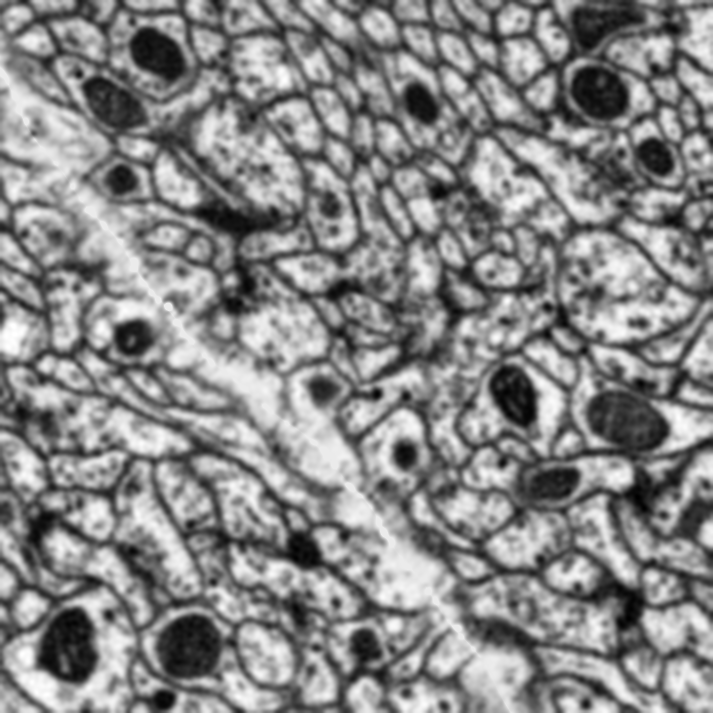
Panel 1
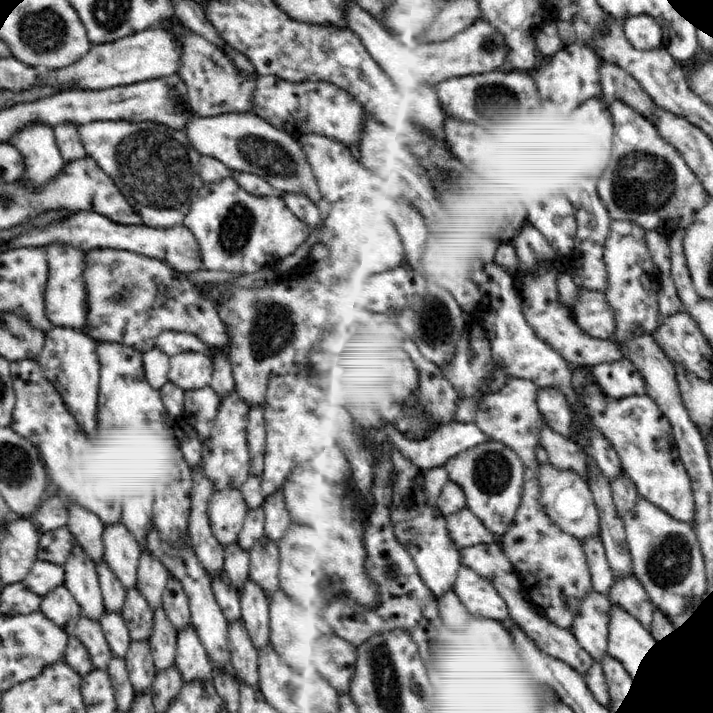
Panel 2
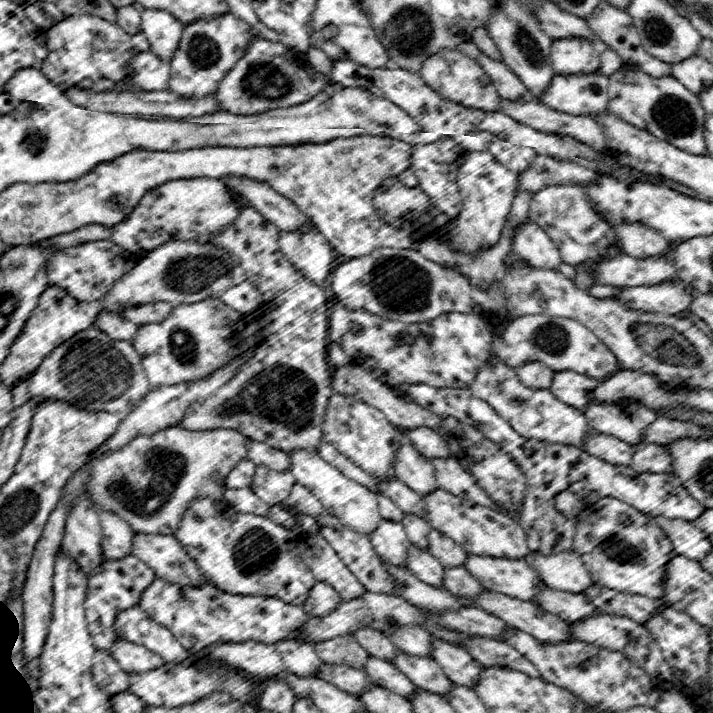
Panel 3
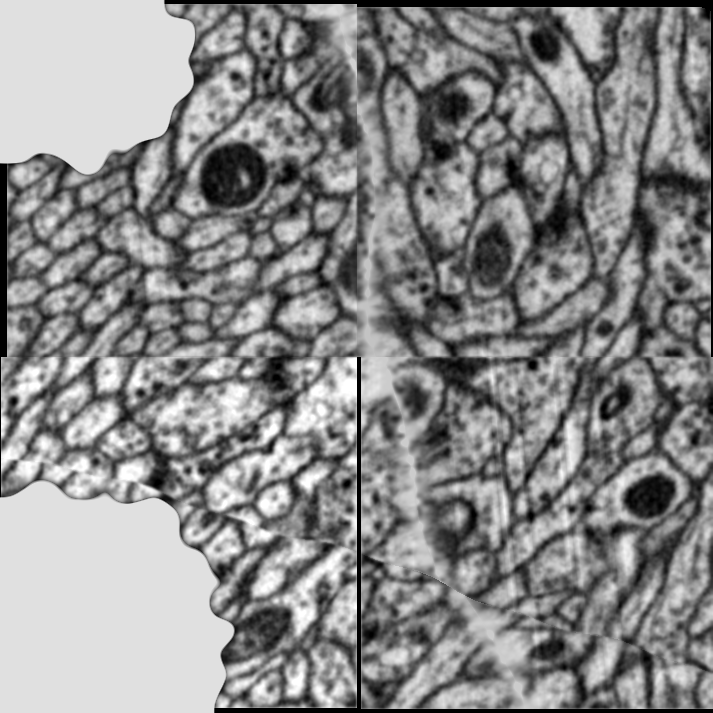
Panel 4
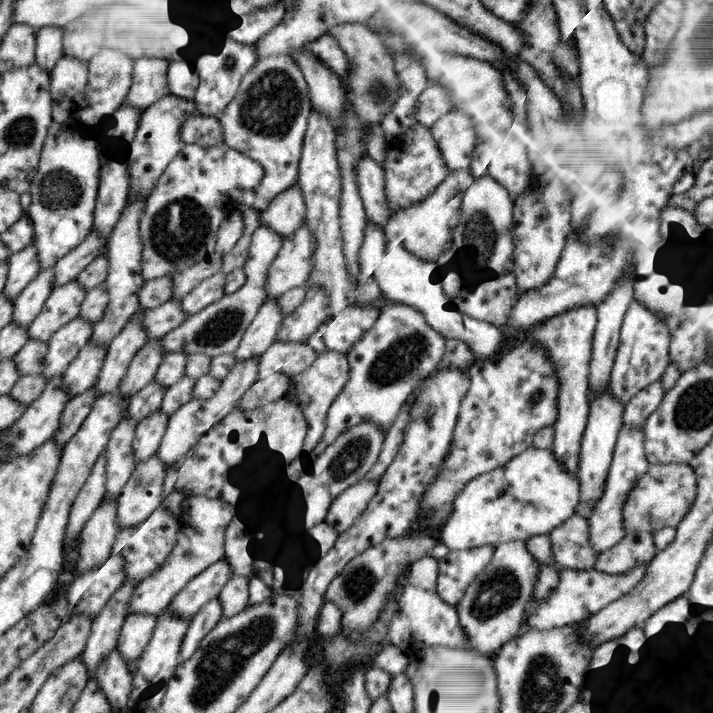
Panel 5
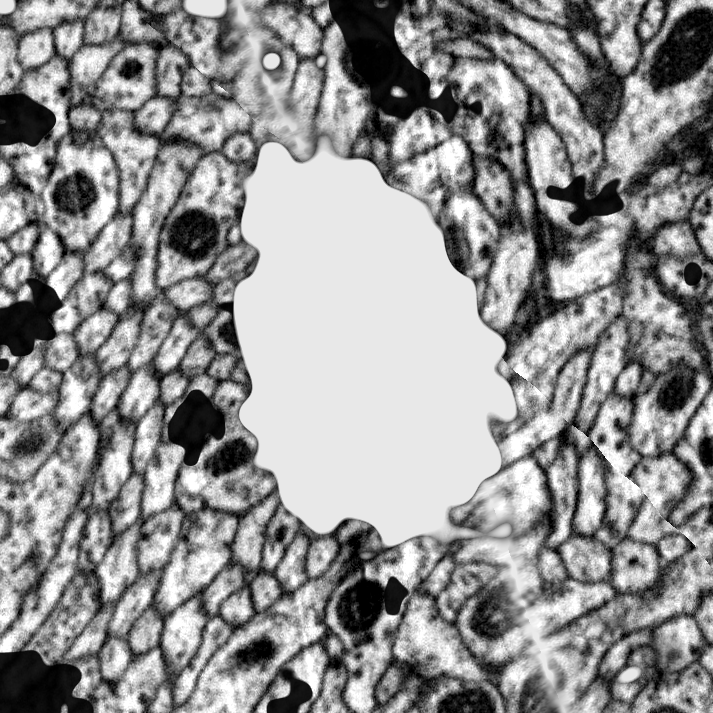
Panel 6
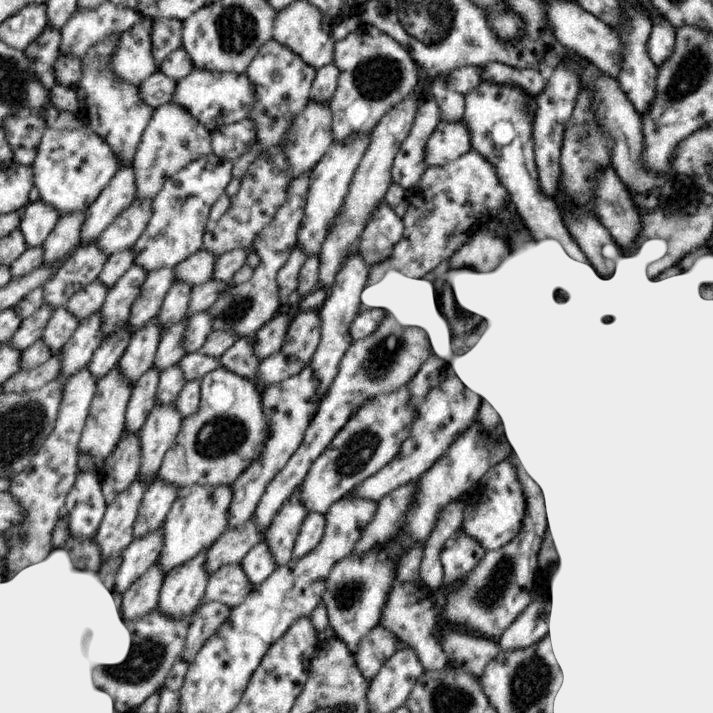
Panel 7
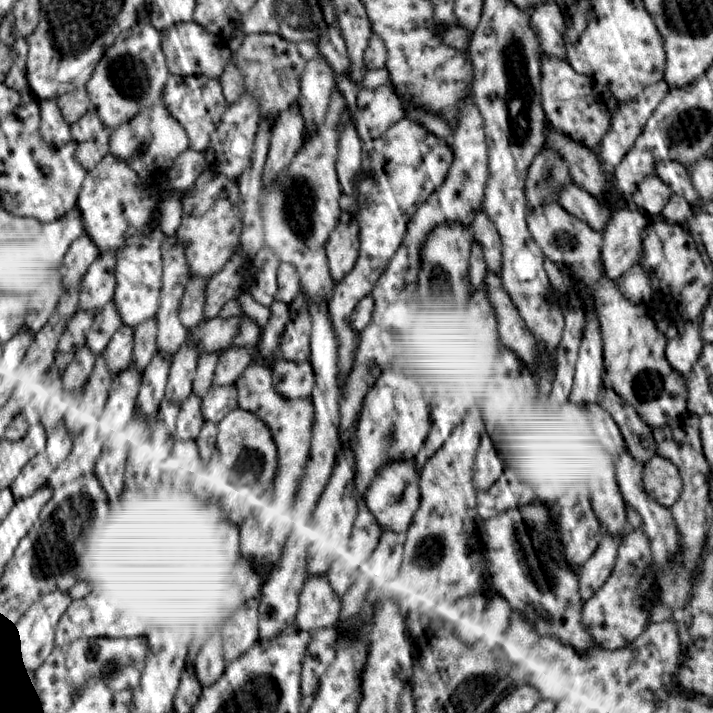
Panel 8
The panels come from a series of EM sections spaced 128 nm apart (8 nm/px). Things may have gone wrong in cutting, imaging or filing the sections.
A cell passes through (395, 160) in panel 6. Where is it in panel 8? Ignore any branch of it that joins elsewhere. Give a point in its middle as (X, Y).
(378, 109)

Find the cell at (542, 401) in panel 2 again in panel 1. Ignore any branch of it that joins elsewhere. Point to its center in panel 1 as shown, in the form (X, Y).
(145, 385)

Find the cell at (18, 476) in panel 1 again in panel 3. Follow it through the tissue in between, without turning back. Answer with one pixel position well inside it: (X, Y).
(584, 128)

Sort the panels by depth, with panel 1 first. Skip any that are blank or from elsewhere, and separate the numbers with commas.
1, 2, 3, 4, 5, 6, 7, 8

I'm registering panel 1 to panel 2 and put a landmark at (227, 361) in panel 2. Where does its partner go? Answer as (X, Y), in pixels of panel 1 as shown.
(465, 290)

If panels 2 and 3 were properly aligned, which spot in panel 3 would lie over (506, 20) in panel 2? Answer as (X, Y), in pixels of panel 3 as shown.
(197, 22)

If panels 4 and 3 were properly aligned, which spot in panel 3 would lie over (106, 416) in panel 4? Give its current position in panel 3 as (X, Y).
(528, 552)

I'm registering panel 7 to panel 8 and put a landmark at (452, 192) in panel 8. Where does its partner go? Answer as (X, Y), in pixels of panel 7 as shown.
(503, 235)

